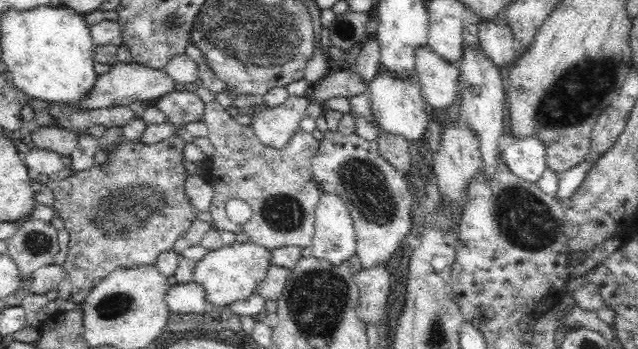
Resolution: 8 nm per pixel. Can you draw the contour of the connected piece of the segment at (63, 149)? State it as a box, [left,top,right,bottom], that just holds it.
[30,125,77,157]

